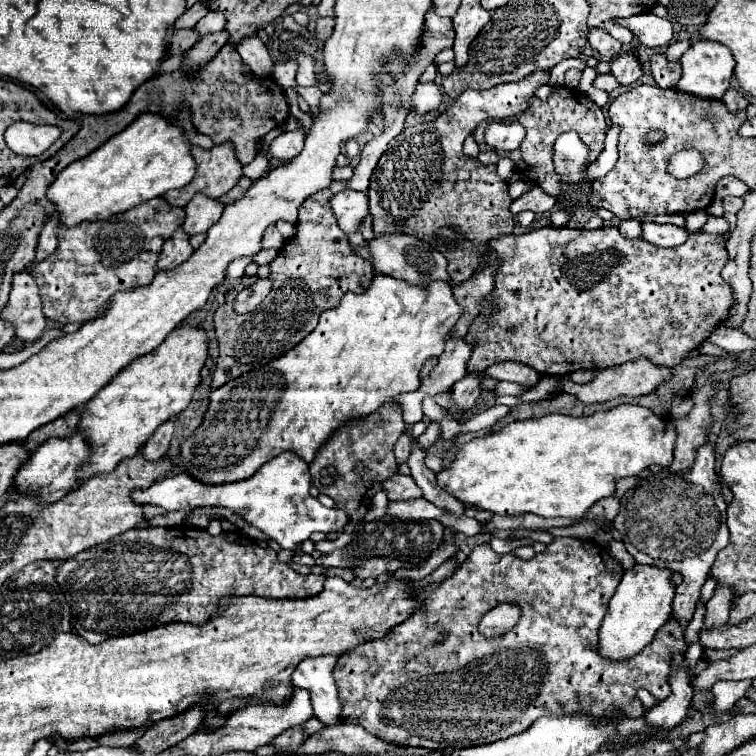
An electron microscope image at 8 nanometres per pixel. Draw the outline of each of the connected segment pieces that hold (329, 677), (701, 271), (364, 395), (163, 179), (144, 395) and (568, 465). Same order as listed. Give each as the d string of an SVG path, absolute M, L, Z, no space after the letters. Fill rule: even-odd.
M307 657L293 671L293 685L311 693L315 717L325 725L341 721L341 705L333 681L333 669L339 657Z
M541 227L541 229L527 231L523 235L499 237L495 241L491 241L489 247L493 247L497 251L497 255L501 259L501 267L495 275L495 289L493 289L491 297L487 301L483 301L483 311L471 323L469 333L465 337L467 341L475 343L473 355L467 361L469 371L485 371L489 365L499 363L499 361L519 361L519 363L533 367L539 375L555 375L557 377L557 375L569 375L579 369L597 371L603 367L615 367L615 365L627 363L631 359L637 359L641 355L649 357L657 365L675 367L687 357L689 351L697 349L709 337L709 333L721 325L723 319L727 319L727 313L731 311L731 305L735 303L733 289L721 277L721 269L727 265L729 255L723 247L719 247L719 237L713 237L703 231L689 233L689 239L675 249L659 249L643 239L625 239L617 227L601 227L595 231L581 231L577 237L575 237L575 229L571 229L571 227ZM491 299L497 301L497 309L491 317L487 317L485 313L489 313L487 307L489 307Z
M375 275L363 293L345 293L343 301L321 313L315 331L283 357L249 371L211 393L211 403L201 427L181 443L185 471L203 483L229 483L251 477L263 463L283 451L295 451L307 463L319 445L347 419L363 417L379 409L387 397L417 391L419 371L429 357L439 357L457 319L463 315L449 281L411 285L407 281Z
M145 113L143 117L137 117L127 129L123 129L123 133L111 137L107 145L101 145L99 149L95 149L95 153L89 153L87 157L65 167L55 179L55 183L49 187L47 197L61 211L63 225L71 227L85 219L97 221L109 219L115 213L125 213L143 201L165 195L169 189L187 185L193 177L195 177L195 159L191 157L191 143L185 137L185 129L181 125L175 125L173 121L167 121L167 117L159 117L159 113Z
M179 325L165 343L151 353L137 357L119 371L87 405L81 413L79 429L87 441L91 441L91 461L79 471L79 479L87 479L97 473L111 473L121 459L133 457L153 431L167 419L175 417L193 399L193 393L201 381L199 371L205 365L209 353L209 337L203 327Z
M619 405L611 411L593 413L591 417L545 415L541 419L509 423L497 433L461 445L461 451L451 467L437 473L437 483L461 503L469 503L497 515L535 513L539 517L581 519L595 501L615 493L615 481L619 477L639 475L651 465L669 467L673 461L675 441L675 425L639 405Z

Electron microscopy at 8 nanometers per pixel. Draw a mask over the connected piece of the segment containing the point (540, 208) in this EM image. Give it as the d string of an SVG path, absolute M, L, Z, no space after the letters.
M533 183L533 187L531 187L527 193L523 193L519 199L513 201L511 213L517 215L517 213L523 211L523 209L531 209L533 213L547 213L547 211L551 211L553 207L555 207L555 197L543 193L543 189L539 189L539 187Z

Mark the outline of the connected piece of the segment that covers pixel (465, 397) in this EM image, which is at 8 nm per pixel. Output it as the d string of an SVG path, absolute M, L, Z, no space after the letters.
M467 373L463 379L459 379L451 391L453 391L453 401L455 405L449 409L451 415L467 411L475 405L479 393L481 393L481 377L483 373Z

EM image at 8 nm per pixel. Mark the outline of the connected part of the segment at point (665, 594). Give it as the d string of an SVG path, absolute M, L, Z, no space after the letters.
M633 565L623 573L623 579L609 601L601 631L599 631L599 653L607 659L629 659L649 645L657 629L671 617L671 603L675 597L673 571L659 569L655 565Z

